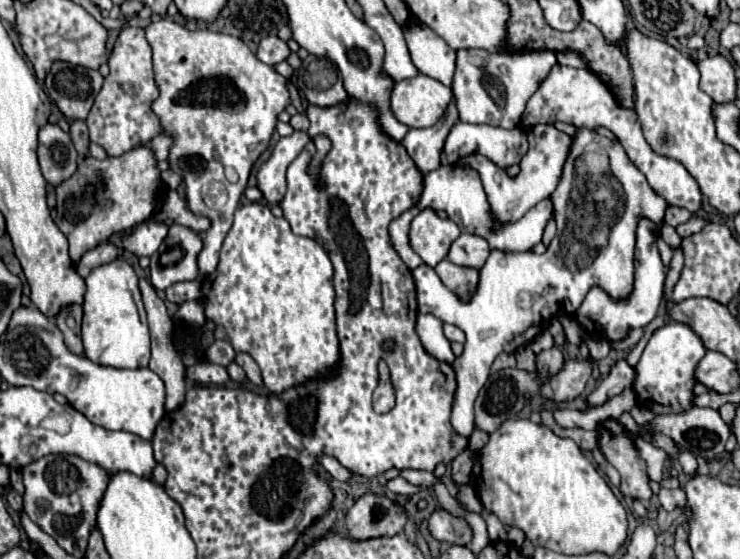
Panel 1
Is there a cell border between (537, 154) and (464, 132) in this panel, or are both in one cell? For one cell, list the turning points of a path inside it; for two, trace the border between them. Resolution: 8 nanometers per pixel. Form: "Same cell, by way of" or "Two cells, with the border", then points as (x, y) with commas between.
Two cells, with the border (519, 164), (522, 160), (522, 157), (524, 157), (524, 155), (527, 153), (527, 150), (529, 149), (526, 129)

